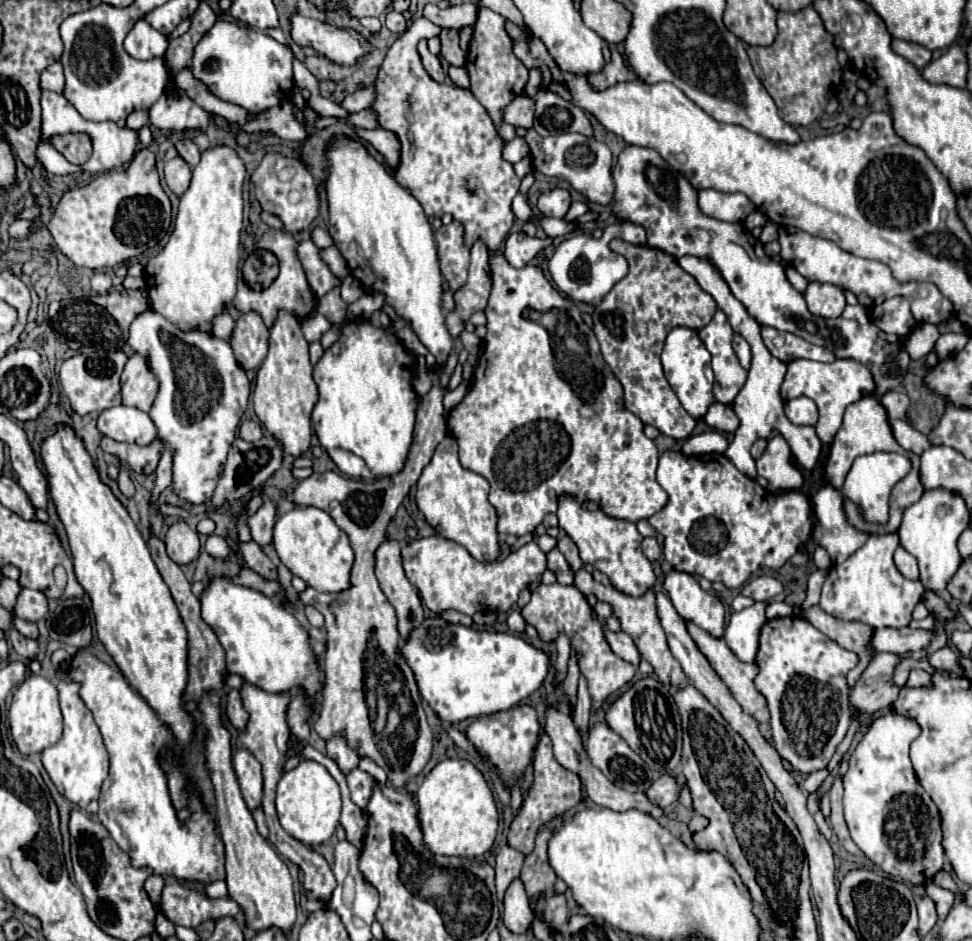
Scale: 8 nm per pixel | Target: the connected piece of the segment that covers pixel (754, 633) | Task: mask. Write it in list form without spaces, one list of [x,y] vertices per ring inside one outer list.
[[[755,602],[741,612],[733,612],[725,628],[725,642],[743,662],[755,662],[759,650],[759,632],[767,622],[767,602]]]

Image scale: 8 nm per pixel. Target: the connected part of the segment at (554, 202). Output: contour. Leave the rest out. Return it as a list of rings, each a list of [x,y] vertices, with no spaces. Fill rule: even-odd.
[[[555,188],[551,192],[545,192],[539,196],[537,208],[545,214],[545,216],[555,216],[555,218],[563,218],[567,214],[571,206],[571,194],[563,188]]]

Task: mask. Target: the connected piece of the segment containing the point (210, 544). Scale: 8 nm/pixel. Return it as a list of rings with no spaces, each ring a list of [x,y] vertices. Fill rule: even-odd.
[[[211,534],[205,542],[205,550],[213,556],[213,558],[229,558],[233,552],[229,548],[229,544],[225,542],[225,538],[217,536],[217,534]]]

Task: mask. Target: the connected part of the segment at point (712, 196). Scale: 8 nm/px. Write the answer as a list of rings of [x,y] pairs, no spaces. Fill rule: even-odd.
[[[713,188],[699,190],[699,208],[707,216],[725,222],[741,222],[755,210],[753,202],[745,194],[729,194]]]

